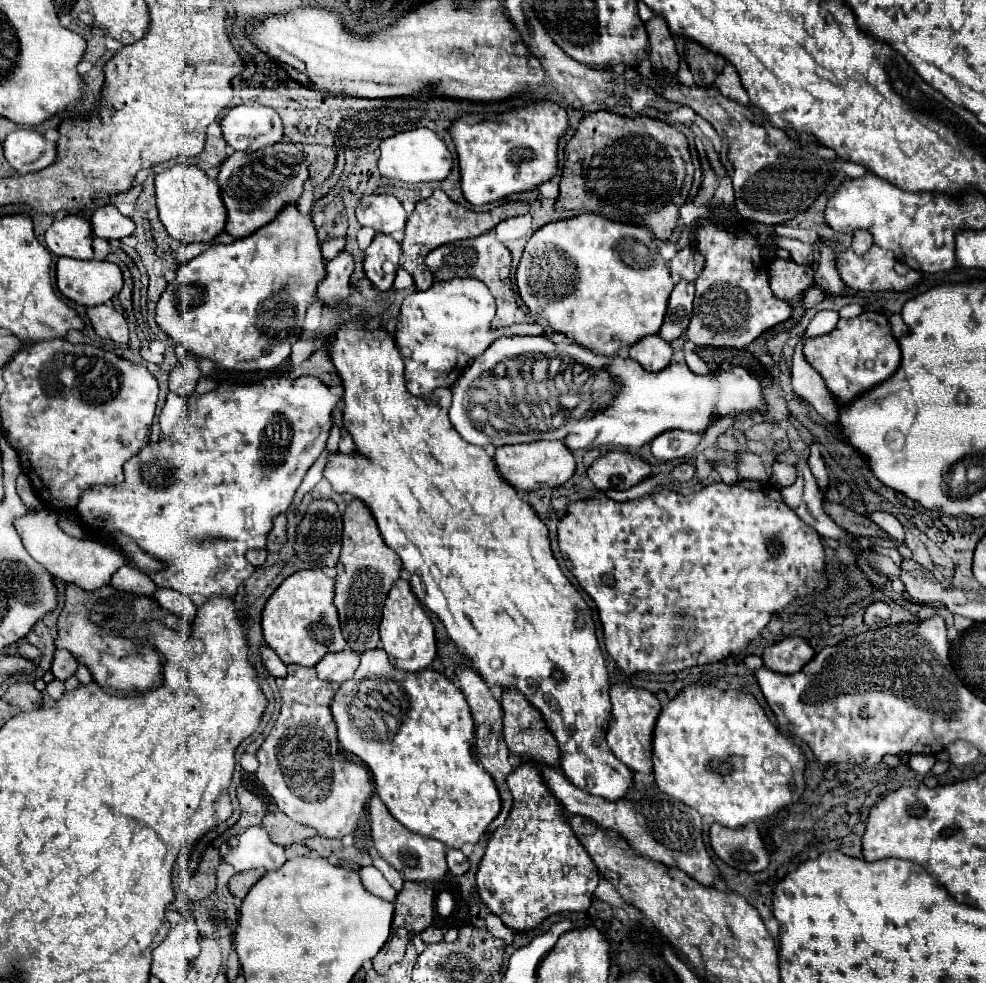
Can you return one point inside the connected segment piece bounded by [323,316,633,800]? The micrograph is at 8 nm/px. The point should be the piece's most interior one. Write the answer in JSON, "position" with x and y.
{"position":[479,557]}

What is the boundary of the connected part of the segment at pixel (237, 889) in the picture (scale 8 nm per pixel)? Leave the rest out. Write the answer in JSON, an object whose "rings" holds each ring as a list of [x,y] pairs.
{"rings":[[[249,870],[249,872],[237,872],[233,874],[233,878],[229,880],[229,892],[235,894],[237,898],[243,898],[251,886],[263,876],[263,870]]]}

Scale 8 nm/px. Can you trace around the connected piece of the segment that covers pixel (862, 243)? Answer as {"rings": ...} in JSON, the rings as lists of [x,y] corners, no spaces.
{"rings":[[[857,232],[857,244],[853,244],[853,252],[855,254],[865,254],[873,244],[873,236],[869,236],[869,232]]]}

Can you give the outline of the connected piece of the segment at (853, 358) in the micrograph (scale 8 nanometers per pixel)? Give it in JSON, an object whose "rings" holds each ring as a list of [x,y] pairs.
{"rings":[[[871,310],[851,320],[841,318],[833,332],[805,340],[803,356],[821,374],[839,408],[859,398],[863,392],[869,392],[885,378],[891,378],[901,364],[899,342],[891,332],[887,316]]]}

